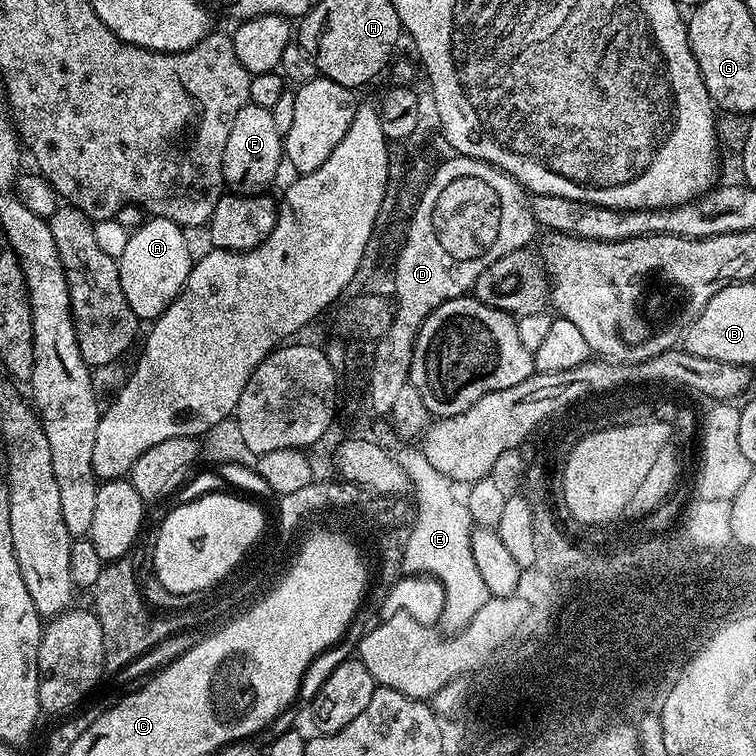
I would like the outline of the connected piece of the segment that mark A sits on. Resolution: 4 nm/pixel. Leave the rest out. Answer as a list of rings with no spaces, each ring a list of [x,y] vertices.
[[[161,216],[145,219],[118,253],[122,291],[140,322],[151,322],[162,315],[184,289],[194,263],[188,240],[179,224]]]

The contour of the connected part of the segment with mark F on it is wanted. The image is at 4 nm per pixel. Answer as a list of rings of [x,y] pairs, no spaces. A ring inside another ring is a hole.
[[[251,102],[238,110],[230,126],[230,138],[226,138],[226,150],[222,150],[222,174],[224,183],[236,194],[264,194],[276,180],[276,171],[284,160],[284,138],[274,126],[271,108],[263,108]]]

